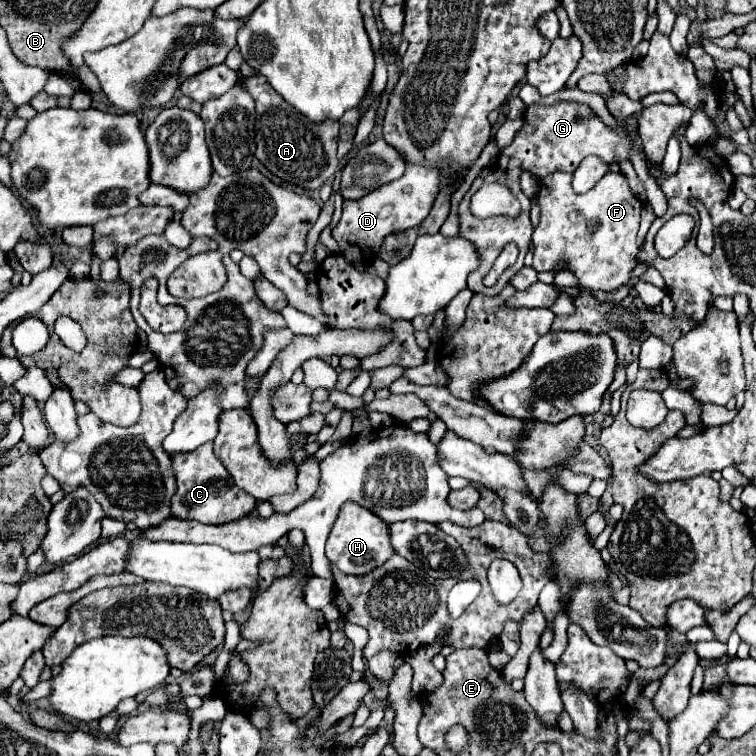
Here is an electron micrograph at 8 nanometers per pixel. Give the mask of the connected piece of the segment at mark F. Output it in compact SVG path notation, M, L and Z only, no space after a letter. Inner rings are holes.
M551 173L543 179L539 179L537 185L537 203L541 207L541 223L533 233L535 253L533 253L533 269L535 271L557 271L567 269L577 277L579 287L591 289L591 291L615 291L621 285L631 281L631 271L637 265L637 245L635 235L639 231L639 213L641 213L641 201L631 193L627 185L627 177L621 173L607 173L593 189L579 195L571 187L571 173ZM617 239L617 251L619 241L621 251L633 251L625 257L631 259L613 259L613 243Z

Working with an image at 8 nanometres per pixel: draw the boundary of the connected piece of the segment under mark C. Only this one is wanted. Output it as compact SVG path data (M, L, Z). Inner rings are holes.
M203 443L193 453L175 455L171 459L177 477L177 493L171 501L173 517L193 519L207 525L221 525L227 521L241 519L253 511L255 499L249 497L243 489L237 489L237 485L233 485L229 471L213 453L213 443Z

